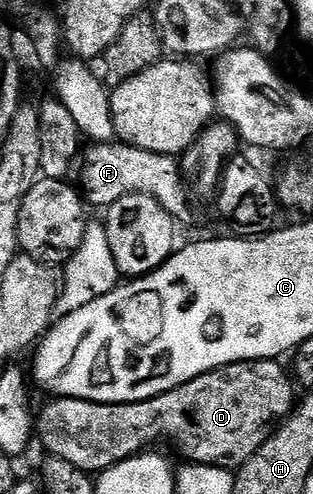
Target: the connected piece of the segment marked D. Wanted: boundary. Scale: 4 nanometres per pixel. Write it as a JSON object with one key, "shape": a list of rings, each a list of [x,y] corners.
{"shape":[[[252,359],[251,361],[243,361],[242,363],[232,363],[231,365],[227,365],[226,367],[220,367],[219,369],[215,369],[214,371],[208,371],[207,373],[203,373],[199,377],[195,377],[191,381],[187,381],[183,385],[179,385],[178,387],[176,387],[175,389],[171,389],[167,393],[163,393],[159,397],[151,397],[147,401],[135,401],[134,403],[96,403],[95,401],[87,401],[86,399],[62,399],[60,397],[53,397],[48,400],[50,403],[47,404],[41,412],[36,412],[35,435],[38,440],[41,438],[41,443],[43,446],[46,447],[46,452],[48,452],[49,455],[59,457],[63,461],[71,461],[71,465],[75,465],[81,471],[88,471],[90,473],[100,473],[106,471],[108,467],[113,467],[116,463],[122,463],[124,459],[130,459],[132,455],[139,455],[148,452],[150,448],[152,448],[149,447],[152,445],[152,443],[161,443],[164,441],[164,439],[166,439],[166,441],[169,442],[170,445],[173,446],[174,449],[177,450],[183,458],[185,458],[184,462],[186,464],[198,463],[199,465],[203,465],[204,467],[211,467],[214,469],[220,469],[220,467],[233,467],[232,469],[240,469],[240,467],[242,467],[243,464],[245,464],[245,462],[248,461],[248,459],[250,459],[250,457],[252,457],[255,452],[259,450],[259,448],[261,448],[261,446],[263,446],[263,444],[265,444],[265,442],[267,442],[270,437],[273,436],[273,433],[274,431],[276,431],[279,424],[283,422],[286,417],[288,417],[290,411],[292,411],[295,406],[295,398],[293,399],[293,391],[295,392],[294,380],[291,378],[290,372],[286,370],[286,368],[284,371],[284,369],[280,367],[281,365],[282,364],[275,359]]]}

